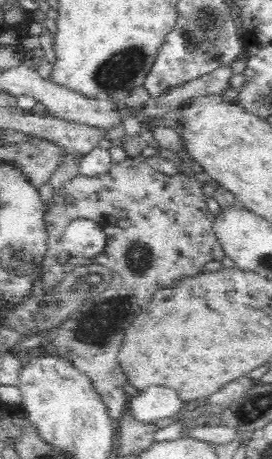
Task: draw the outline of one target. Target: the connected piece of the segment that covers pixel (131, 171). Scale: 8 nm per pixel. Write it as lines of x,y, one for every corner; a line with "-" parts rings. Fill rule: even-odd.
126,157
124,161
112,161
104,175
98,177
84,177
77,175
64,185
54,188
46,212
46,225
50,233
50,247
54,251
56,241
62,239
66,226
75,219
92,219
99,223
107,235
104,253
96,256
93,263
98,263
112,272
111,283
100,292
90,295
78,309
74,309
66,321
62,321
56,329
51,330
47,338
60,357
66,357
74,363
80,372
87,373
92,379
95,391
100,395
106,406
111,420
113,434
120,427
121,419
126,413
127,378
119,365
120,347
124,341
124,333
128,323
132,323
142,309
152,301
155,293
174,287
180,280
199,276
204,273
204,265
210,261
222,261
227,255
224,253
213,230
215,216
208,210
206,195
202,190
203,184
195,176
183,173
167,175
151,167
143,159
-
65,196
75,198
73,205
65,204

